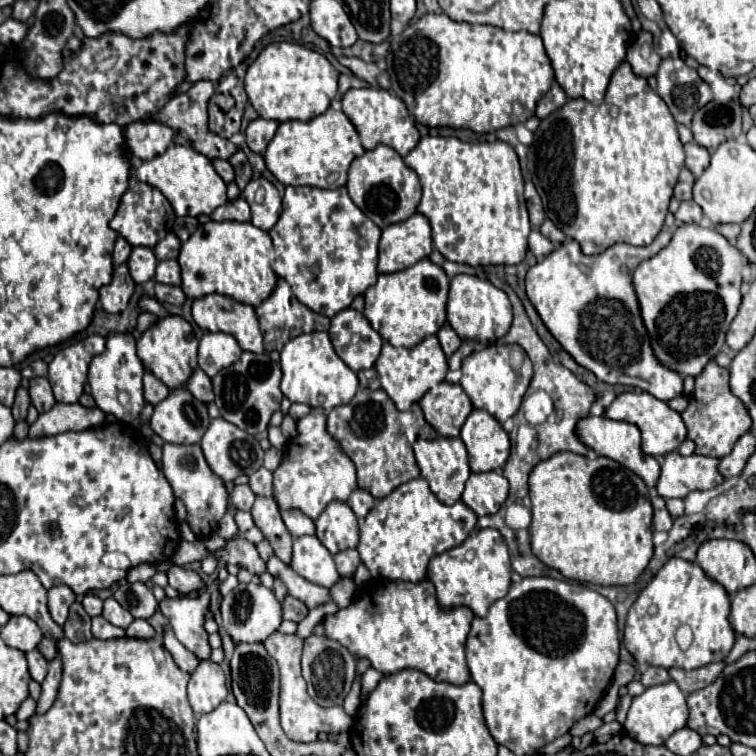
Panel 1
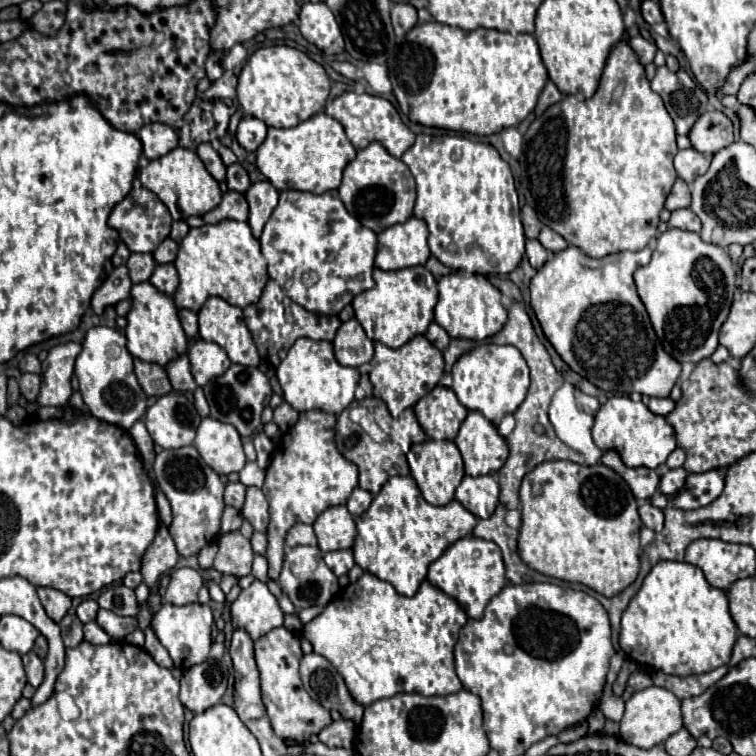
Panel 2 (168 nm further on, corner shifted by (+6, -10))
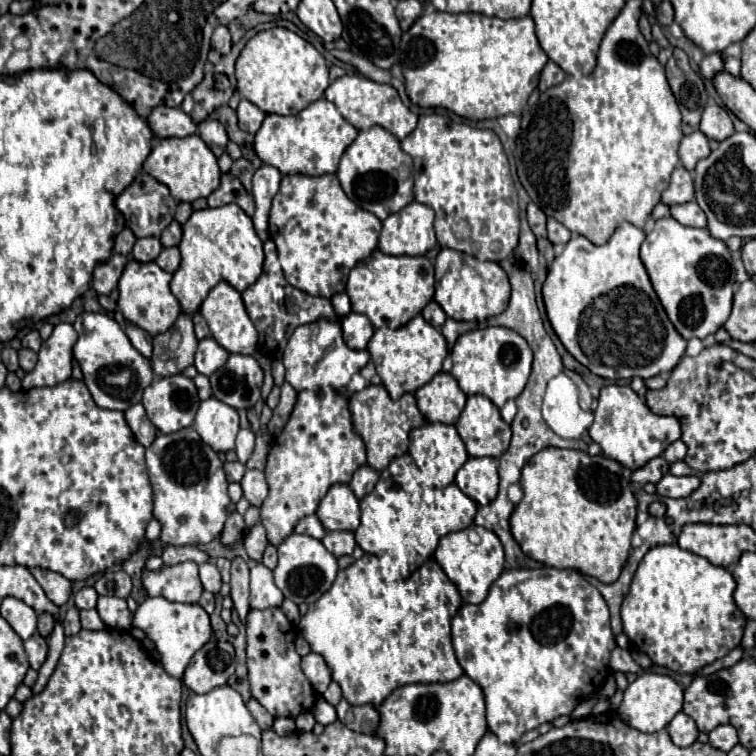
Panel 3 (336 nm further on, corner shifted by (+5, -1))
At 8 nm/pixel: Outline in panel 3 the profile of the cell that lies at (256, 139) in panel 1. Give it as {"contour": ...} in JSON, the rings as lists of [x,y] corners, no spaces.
{"contour":[[[241,99],[239,107],[237,107],[237,117],[239,117],[239,127],[247,133],[257,133],[257,129],[261,127],[263,119],[265,119],[265,113],[253,105],[251,101],[247,99]]]}

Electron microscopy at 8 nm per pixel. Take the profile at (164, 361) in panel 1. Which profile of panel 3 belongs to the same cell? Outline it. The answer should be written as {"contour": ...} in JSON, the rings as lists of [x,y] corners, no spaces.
{"contour":[[[131,257],[117,283],[117,291],[119,291],[117,307],[121,309],[125,319],[129,319],[133,325],[145,329],[147,333],[151,333],[151,335],[163,333],[173,327],[173,323],[181,311],[181,305],[179,305],[177,297],[171,293],[169,283],[171,283],[171,273],[159,269],[159,265],[155,261],[139,263]]]}

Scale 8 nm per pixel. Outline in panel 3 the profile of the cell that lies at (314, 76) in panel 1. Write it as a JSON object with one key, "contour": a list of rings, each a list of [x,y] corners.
{"contour":[[[285,27],[259,31],[251,37],[235,63],[237,91],[265,113],[291,115],[303,111],[309,103],[323,97],[329,85],[329,67],[325,57],[303,37]]]}

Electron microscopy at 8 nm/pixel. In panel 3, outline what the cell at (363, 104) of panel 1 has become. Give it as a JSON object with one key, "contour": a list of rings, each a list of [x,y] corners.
{"contour":[[[343,75],[339,79],[335,79],[327,89],[325,89],[325,97],[335,103],[335,107],[339,109],[339,113],[351,123],[355,125],[355,129],[359,131],[367,131],[373,125],[381,125],[387,131],[391,131],[399,141],[403,137],[407,137],[415,125],[417,125],[417,115],[401,101],[399,93],[385,83],[375,83],[363,75]]]}

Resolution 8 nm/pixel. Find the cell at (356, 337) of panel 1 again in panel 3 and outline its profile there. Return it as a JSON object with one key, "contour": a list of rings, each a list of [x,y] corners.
{"contour":[[[349,313],[343,317],[343,339],[351,349],[365,349],[373,337],[373,325],[365,315]]]}

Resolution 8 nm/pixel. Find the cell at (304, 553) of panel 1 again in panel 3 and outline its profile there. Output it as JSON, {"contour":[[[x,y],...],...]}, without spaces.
{"contour":[[[291,533],[279,547],[279,563],[273,569],[275,573],[275,585],[283,591],[287,599],[293,603],[313,603],[317,601],[335,581],[337,575],[337,559],[325,549],[325,545],[319,539],[313,539],[309,535]]]}

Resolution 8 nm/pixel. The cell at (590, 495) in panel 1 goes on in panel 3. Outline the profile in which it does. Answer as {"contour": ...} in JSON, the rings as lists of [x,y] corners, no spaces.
{"contour":[[[547,447],[533,455],[523,467],[521,487],[523,499],[519,501],[519,505],[515,505],[509,523],[511,535],[521,545],[525,555],[549,567],[575,569],[579,573],[597,577],[603,583],[617,581],[631,551],[631,535],[635,531],[637,513],[637,499],[633,495],[631,483],[625,479],[623,469],[617,461],[605,455],[591,457],[575,449]]]}

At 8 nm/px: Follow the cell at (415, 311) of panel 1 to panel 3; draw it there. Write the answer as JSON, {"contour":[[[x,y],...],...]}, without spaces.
{"contour":[[[375,249],[367,259],[359,261],[347,279],[347,295],[351,299],[351,311],[369,317],[375,329],[387,325],[391,329],[403,327],[415,315],[423,311],[423,307],[433,299],[435,291],[435,277],[433,277],[433,263],[423,257],[393,257],[385,255]]]}

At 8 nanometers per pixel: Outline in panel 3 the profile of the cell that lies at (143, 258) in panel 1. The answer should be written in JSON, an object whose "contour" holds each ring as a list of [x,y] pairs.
{"contour":[[[157,237],[137,239],[131,257],[135,257],[141,263],[149,263],[149,261],[155,261],[157,259],[157,255],[161,253],[161,249],[163,249],[163,245],[161,245],[161,241]]]}

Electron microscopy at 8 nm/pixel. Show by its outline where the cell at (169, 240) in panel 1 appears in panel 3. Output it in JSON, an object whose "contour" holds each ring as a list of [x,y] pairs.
{"contour":[[[173,221],[163,233],[161,233],[161,245],[163,247],[173,247],[179,245],[181,241],[181,225],[177,221]]]}

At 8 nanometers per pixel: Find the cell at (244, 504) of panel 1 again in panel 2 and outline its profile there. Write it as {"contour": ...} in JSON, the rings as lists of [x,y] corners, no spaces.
{"contour":[[[228,482],[226,484],[226,492],[224,492],[226,506],[232,506],[236,510],[242,510],[244,500],[246,500],[246,486],[242,486],[242,482],[236,482],[236,484]]]}

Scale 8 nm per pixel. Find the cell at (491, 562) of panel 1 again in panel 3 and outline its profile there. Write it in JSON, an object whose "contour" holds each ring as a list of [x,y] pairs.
{"contour":[[[471,525],[463,531],[447,533],[445,537],[439,539],[435,559],[451,579],[451,583],[459,589],[461,597],[465,603],[481,603],[487,597],[487,591],[491,583],[499,577],[499,573],[505,569],[505,557],[503,557],[503,547],[501,541],[495,533],[487,531],[485,527]]]}

